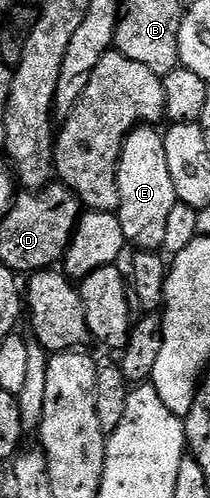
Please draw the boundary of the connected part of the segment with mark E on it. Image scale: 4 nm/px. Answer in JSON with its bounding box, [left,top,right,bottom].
[117,126,179,252]

